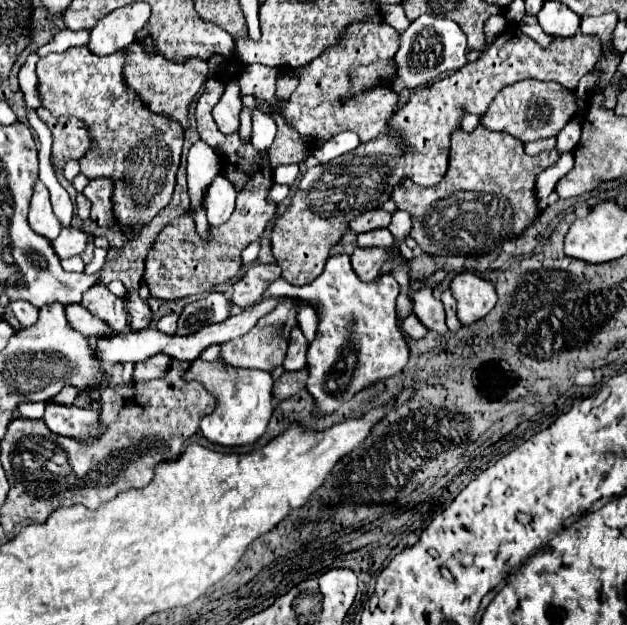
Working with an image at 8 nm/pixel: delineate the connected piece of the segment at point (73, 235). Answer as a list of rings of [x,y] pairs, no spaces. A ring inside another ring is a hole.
[[[69,226],[69,228],[63,228],[61,234],[59,234],[55,240],[51,240],[51,248],[53,248],[55,254],[63,260],[63,258],[71,258],[71,256],[81,254],[81,252],[85,250],[85,244],[87,244],[91,238],[93,238],[93,236],[81,232],[79,228]]]

